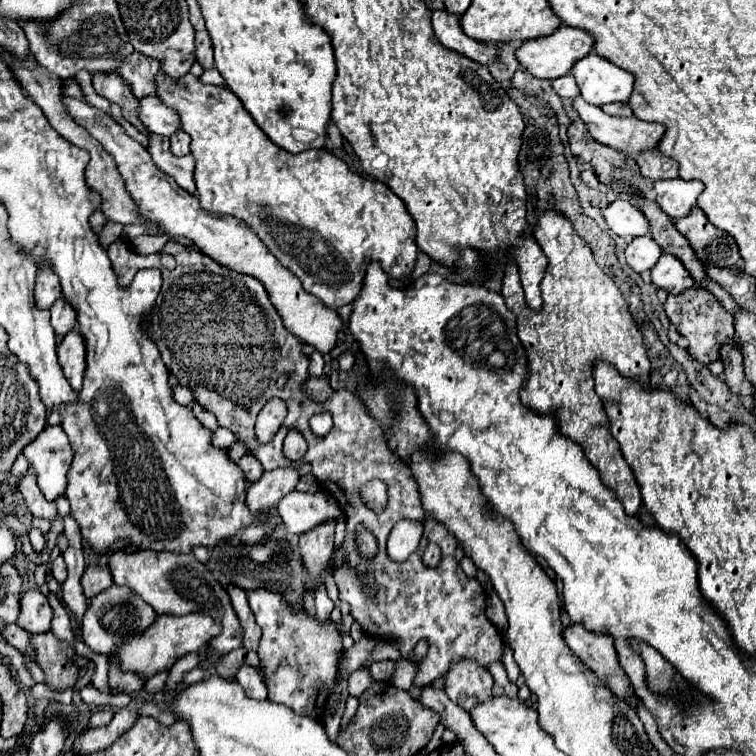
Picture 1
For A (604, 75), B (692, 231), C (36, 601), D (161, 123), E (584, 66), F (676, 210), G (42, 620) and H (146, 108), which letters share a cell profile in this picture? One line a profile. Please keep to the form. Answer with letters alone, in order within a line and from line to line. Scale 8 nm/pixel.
A E
B
C G
D H
F

